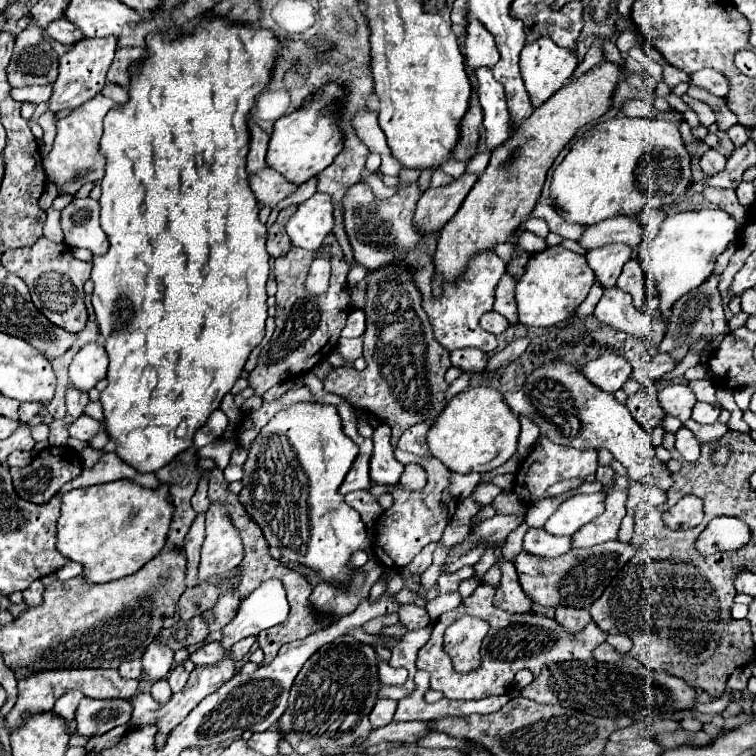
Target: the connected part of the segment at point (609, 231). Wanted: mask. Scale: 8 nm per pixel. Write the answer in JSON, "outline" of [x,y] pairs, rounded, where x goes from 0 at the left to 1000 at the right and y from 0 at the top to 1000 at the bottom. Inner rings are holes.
{"outline":[[[817,284],[775,300],[770,313],[765,316],[765,324],[772,327],[775,332],[794,329],[808,321],[828,321],[836,329],[841,329],[849,321],[849,308],[852,300],[841,292],[839,284],[833,287]]]}

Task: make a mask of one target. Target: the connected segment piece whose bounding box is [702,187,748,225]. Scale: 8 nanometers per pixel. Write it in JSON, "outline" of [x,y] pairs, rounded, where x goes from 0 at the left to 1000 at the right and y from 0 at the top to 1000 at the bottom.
{"outline":[[[934,247],[929,258],[931,258],[934,266],[939,266],[942,271],[947,271],[950,276],[960,279],[963,284],[968,284],[968,287],[974,290],[976,298],[984,298],[984,295],[987,295],[987,290],[989,290],[989,276],[981,274],[981,271],[976,269],[971,253],[960,253],[960,250],[942,250],[942,247],[937,250],[937,247]]]}

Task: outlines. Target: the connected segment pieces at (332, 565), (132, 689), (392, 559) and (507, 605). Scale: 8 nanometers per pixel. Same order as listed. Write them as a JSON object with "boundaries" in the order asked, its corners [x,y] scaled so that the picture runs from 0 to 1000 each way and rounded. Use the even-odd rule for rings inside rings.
{"boundaries":[[[[392,533],[365,546],[333,586],[328,610],[323,612],[323,647],[317,652],[317,665],[344,694],[352,716],[370,724],[376,739],[407,747],[421,755],[426,766],[458,774],[463,782],[476,779],[481,763],[471,758],[471,753],[460,750],[460,739],[474,726],[489,726],[484,694],[476,689],[476,679],[458,668],[455,657],[447,652],[447,644],[463,623],[471,602],[474,591],[455,575],[444,538],[423,533]]],[[[79,885],[79,888],[56,888],[48,893],[40,893],[40,896],[24,901],[24,925],[8,948],[11,967],[16,970],[29,962],[32,943],[45,946],[45,943],[69,940],[74,925],[95,911],[106,911],[114,922],[122,922],[122,925],[167,925],[169,927],[180,919],[183,901],[159,896],[156,885]]],[[[524,594],[524,607],[534,615],[553,612],[563,623],[563,642],[556,649],[540,649],[529,639],[519,642],[513,652],[519,655],[519,671],[500,687],[497,692],[497,713],[495,713],[495,734],[497,739],[519,753],[537,750],[566,718],[583,712],[593,687],[606,671],[606,660],[595,652],[595,623],[577,610],[577,604],[553,604],[537,597]]],[[[668,739],[656,743],[655,747],[663,754],[664,771],[661,771],[659,784],[653,790],[653,800],[672,808],[672,811],[701,811],[704,795],[688,779],[688,769],[685,769],[680,747]]]]}

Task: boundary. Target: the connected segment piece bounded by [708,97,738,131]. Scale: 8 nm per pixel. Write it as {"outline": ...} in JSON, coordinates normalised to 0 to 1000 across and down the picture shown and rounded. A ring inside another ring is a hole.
{"outline":[[[944,128],[944,136],[937,136],[947,152],[947,165],[952,173],[963,173],[966,165],[974,165],[974,152],[960,142],[960,131]]]}

